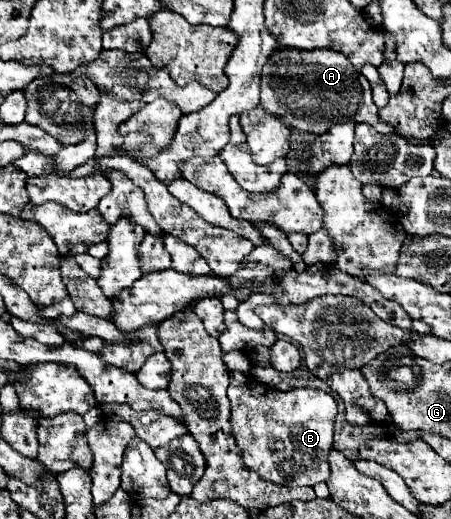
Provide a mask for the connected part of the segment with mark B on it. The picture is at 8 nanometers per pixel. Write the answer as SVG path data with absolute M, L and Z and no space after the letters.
M229 373L229 389L227 397L231 401L231 429L235 443L241 449L243 465L251 471L255 471L265 481L273 481L287 487L299 487L299 485L317 485L327 481L329 477L329 453L333 449L333 421L337 417L337 401L333 395L321 389L291 389L287 393L271 389L259 381L255 381L251 375L243 373Z

